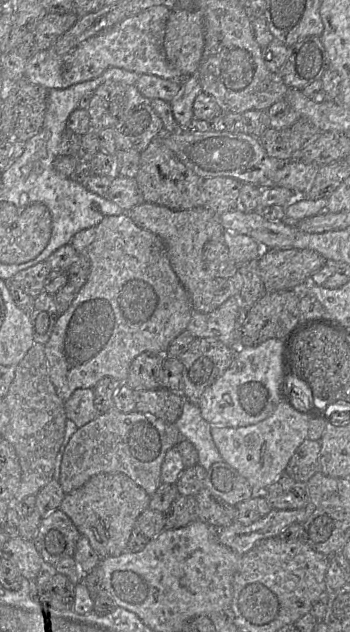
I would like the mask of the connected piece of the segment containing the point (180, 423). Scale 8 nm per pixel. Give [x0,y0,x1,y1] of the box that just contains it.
[175,400,223,469]

